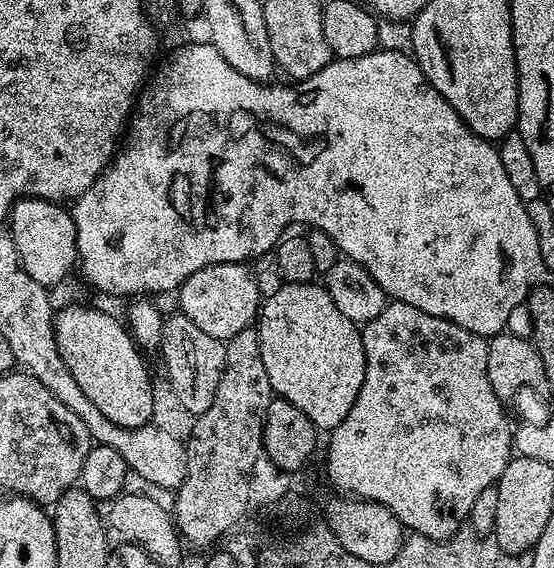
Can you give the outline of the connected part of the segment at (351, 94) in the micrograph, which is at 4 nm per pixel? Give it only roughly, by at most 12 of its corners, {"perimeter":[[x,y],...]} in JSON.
{"perimeter":[[412,55],[152,73],[71,208],[128,298],[327,234],[492,338],[537,238]]}

